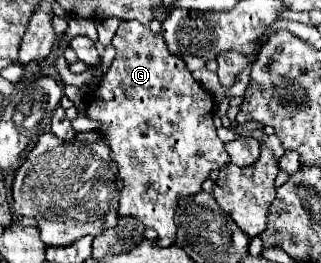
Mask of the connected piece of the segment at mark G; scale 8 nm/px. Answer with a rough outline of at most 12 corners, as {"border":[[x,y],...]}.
{"border":[[140,21],[86,117],[118,215],[176,237],[182,195],[230,163],[214,99]]}

